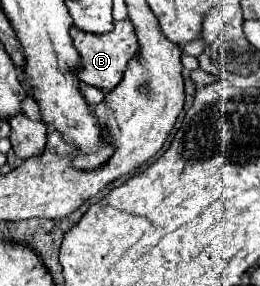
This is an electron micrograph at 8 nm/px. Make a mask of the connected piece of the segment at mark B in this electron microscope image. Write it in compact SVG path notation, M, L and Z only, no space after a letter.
M129 20L115 22L115 28L111 30L111 34L89 34L89 32L79 32L77 28L71 28L71 38L75 48L81 54L79 80L103 92L113 90L121 82L127 62L137 54L137 38L133 32L133 24Z

